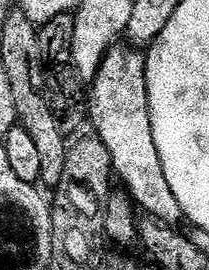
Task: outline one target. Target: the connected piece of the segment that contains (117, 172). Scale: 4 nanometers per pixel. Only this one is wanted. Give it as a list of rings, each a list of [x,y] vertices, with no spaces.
[[[116,46],[109,49],[94,80],[90,81],[91,105],[87,112],[91,115],[94,135],[109,150],[114,175],[123,179],[122,187],[140,209],[147,211],[148,217],[175,226],[184,219],[181,206],[165,178],[161,166],[161,154],[157,154],[157,142],[153,142],[151,107],[147,97],[147,57],[138,47]]]

